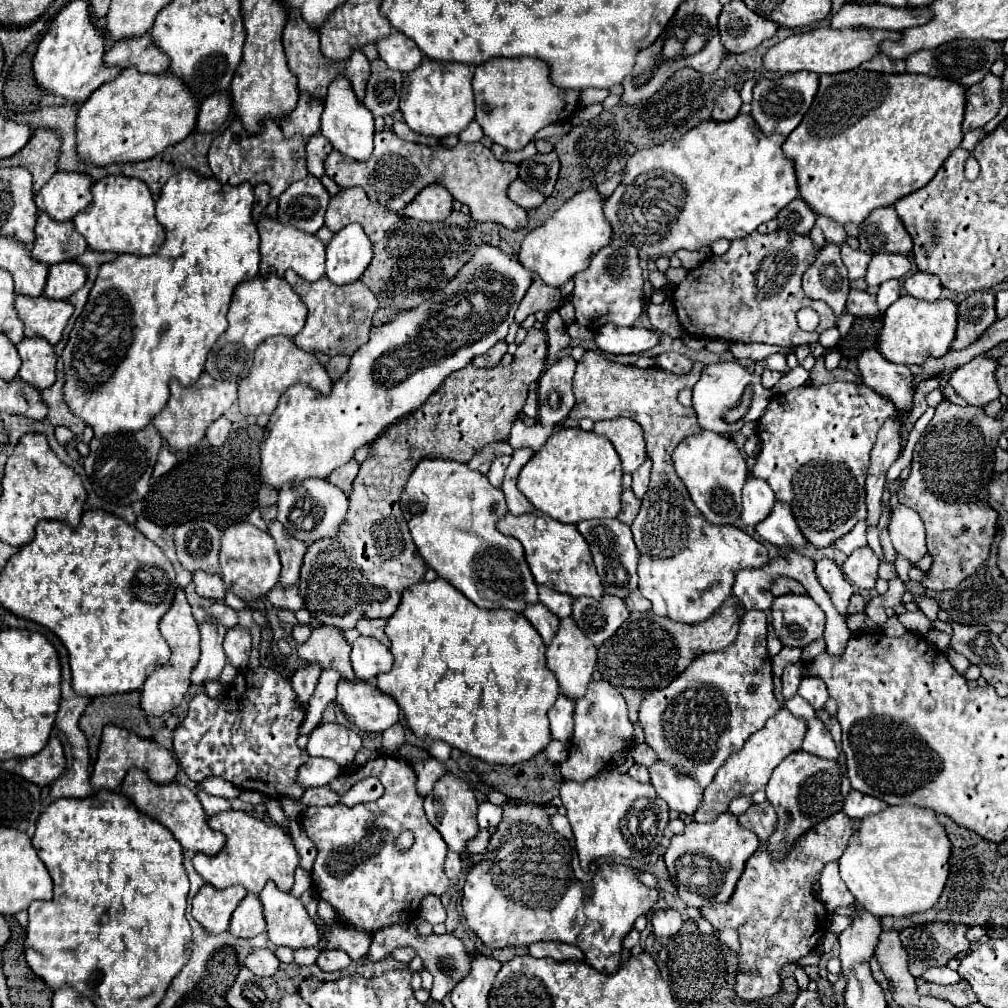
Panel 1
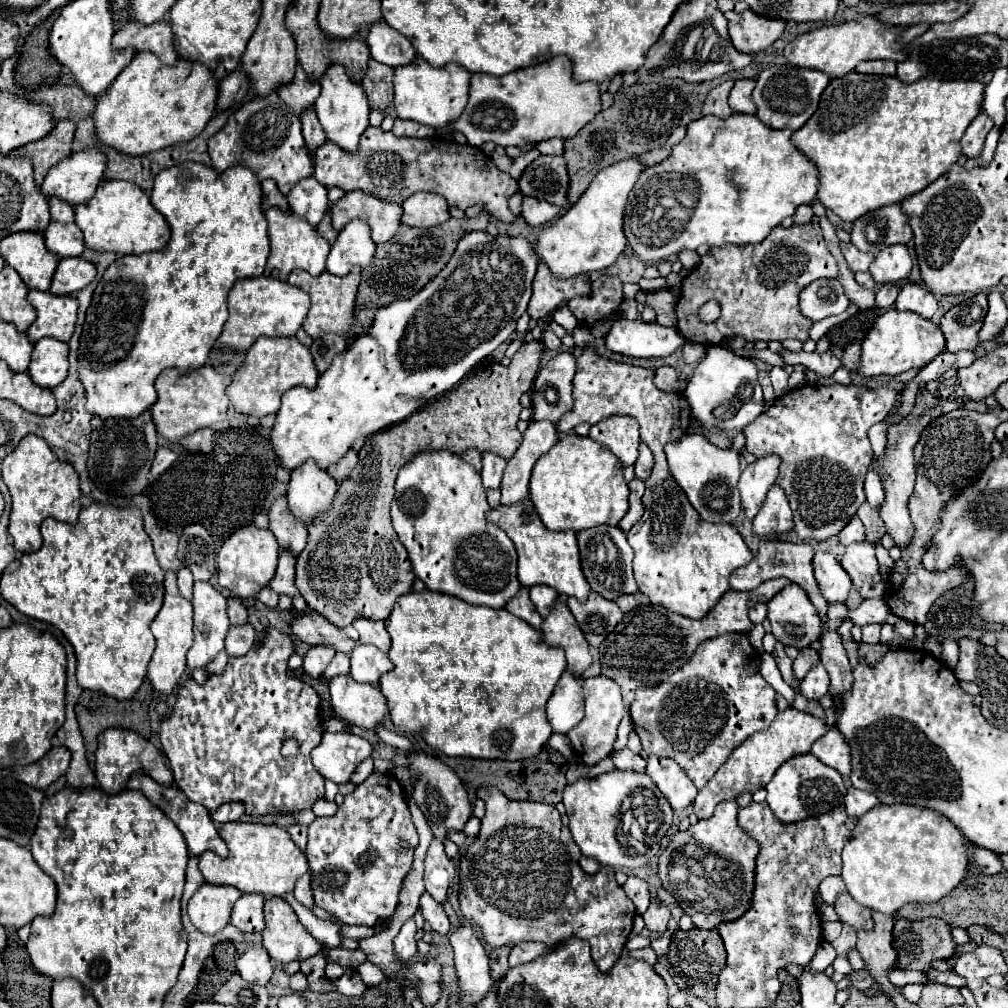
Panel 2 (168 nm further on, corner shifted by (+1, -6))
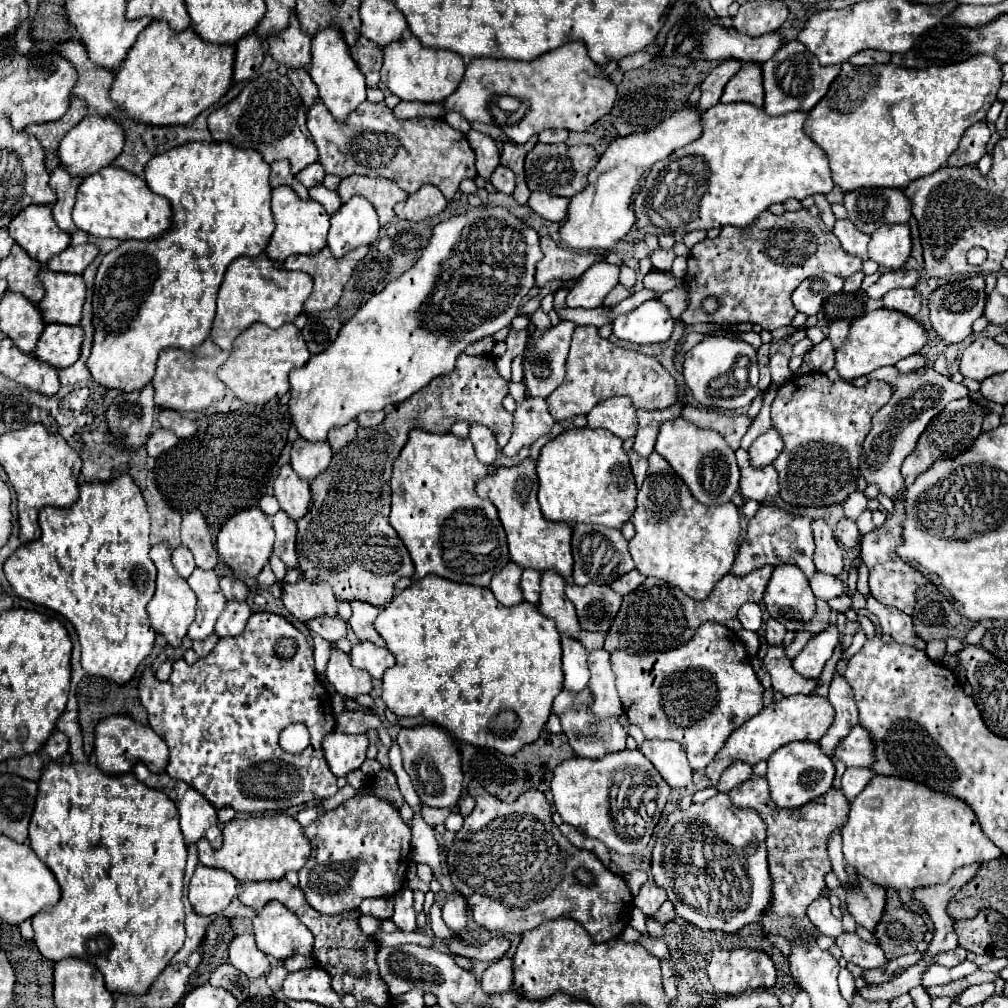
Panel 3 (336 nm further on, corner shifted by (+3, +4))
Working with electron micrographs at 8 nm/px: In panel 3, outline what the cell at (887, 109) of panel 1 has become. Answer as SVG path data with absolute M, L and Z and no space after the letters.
M984 54L980 58L970 58L968 62L924 70L900 68L894 64L852 66L846 62L826 96L808 112L804 132L826 152L832 180L844 194L862 188L906 188L912 180L946 166L950 154L958 148L964 130L986 118L1000 84L1000 64Z

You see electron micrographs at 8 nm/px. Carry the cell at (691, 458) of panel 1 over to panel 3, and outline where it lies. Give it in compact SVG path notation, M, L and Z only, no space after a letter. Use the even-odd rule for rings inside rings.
M676 418L670 422L664 422L660 426L660 434L656 440L658 454L662 454L670 466L676 470L676 474L686 482L692 496L710 506L710 504L726 504L732 500L736 490L740 488L740 468L736 464L734 450L726 444L726 440L716 434L714 430L702 430L684 418ZM710 462L710 464L706 464Z

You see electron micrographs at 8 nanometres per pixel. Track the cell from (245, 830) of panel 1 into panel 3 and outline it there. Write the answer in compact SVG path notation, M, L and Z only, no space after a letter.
M286 813L234 818L224 824L222 836L224 844L220 850L210 848L206 838L196 843L200 864L228 870L240 884L250 880L280 880L290 870L298 872L310 856L310 842L304 838L302 826Z

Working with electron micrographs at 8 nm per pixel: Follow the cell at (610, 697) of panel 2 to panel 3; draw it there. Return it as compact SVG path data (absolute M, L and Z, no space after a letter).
M596 650L588 656L588 666L592 672L590 678L590 712L600 718L618 718L622 714L622 702L616 692L616 676L612 672L610 654Z

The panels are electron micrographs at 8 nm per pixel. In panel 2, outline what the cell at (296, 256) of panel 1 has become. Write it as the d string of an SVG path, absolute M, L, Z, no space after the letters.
M270 208L266 212L266 218L268 218L268 236L270 236L270 256L268 256L264 274L286 280L288 274L296 268L302 268L310 272L312 276L320 276L320 272L326 270L326 258L330 252L330 244L324 236L318 234L316 228L310 228L306 220L290 212L282 212L280 208Z

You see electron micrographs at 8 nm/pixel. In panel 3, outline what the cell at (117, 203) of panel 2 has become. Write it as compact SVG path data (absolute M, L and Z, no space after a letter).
M106 166L88 176L78 188L72 210L72 220L80 230L96 238L118 238L120 242L158 238L172 226L170 218L172 210L166 198L152 194L144 180L116 166Z

